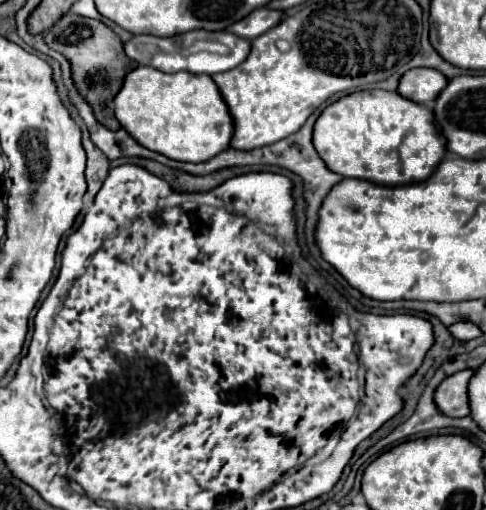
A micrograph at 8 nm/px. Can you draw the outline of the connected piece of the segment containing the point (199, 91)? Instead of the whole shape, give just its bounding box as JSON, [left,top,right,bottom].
[115,66,235,162]

